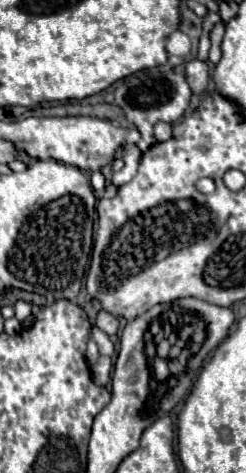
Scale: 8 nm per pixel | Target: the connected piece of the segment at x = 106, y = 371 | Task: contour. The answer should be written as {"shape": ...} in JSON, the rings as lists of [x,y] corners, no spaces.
{"shape":[[[100,356],[95,366],[91,368],[91,374],[95,384],[105,387],[111,380],[113,363],[107,356]]]}

